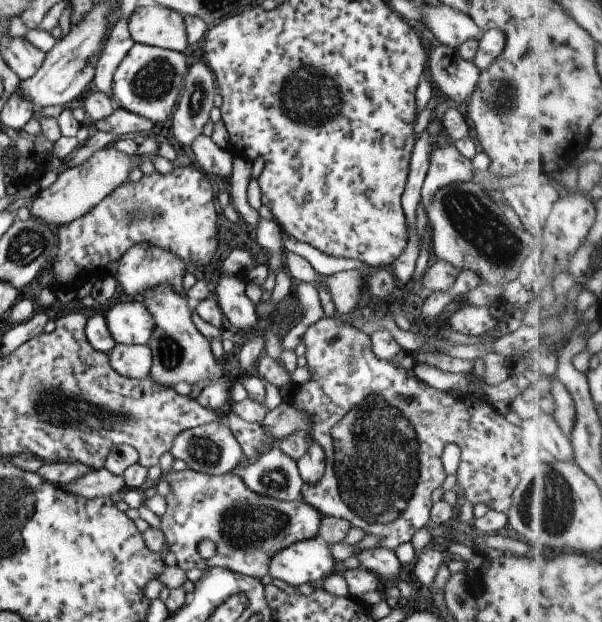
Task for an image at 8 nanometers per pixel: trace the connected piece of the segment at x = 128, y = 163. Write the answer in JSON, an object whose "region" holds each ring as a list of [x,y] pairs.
{"region":[[[113,145],[100,149],[84,164],[58,174],[58,179],[48,189],[36,191],[35,201],[30,209],[31,218],[38,218],[43,223],[58,227],[87,215],[104,197],[128,179],[131,169],[139,167],[142,156],[128,156],[118,152]]]}

